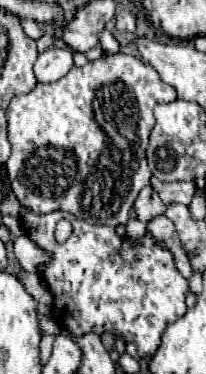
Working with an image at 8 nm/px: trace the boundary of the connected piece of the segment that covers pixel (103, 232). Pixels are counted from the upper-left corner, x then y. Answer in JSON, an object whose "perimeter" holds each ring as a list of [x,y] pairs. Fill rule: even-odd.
{"perimeter":[[[27,209],[23,215],[23,229],[31,241],[35,241],[39,247],[53,253],[53,261],[49,265],[43,265],[41,273],[43,273],[43,281],[47,283],[53,295],[53,321],[59,327],[67,327],[75,331],[75,335],[83,335],[83,333],[101,335],[105,331],[119,333],[125,341],[133,341],[139,347],[139,357],[147,357],[157,351],[165,327],[171,321],[177,321],[179,317],[185,315],[187,311],[185,295],[189,293],[187,279],[183,279],[175,269],[171,253],[159,247],[149,233],[141,239],[141,245],[133,245],[127,237],[119,237],[113,231],[113,227],[83,223],[81,219],[75,219],[73,215],[67,215],[63,211],[35,215]],[[61,219],[67,219],[73,225],[73,233],[65,243],[57,243],[53,239],[55,227]]]}

